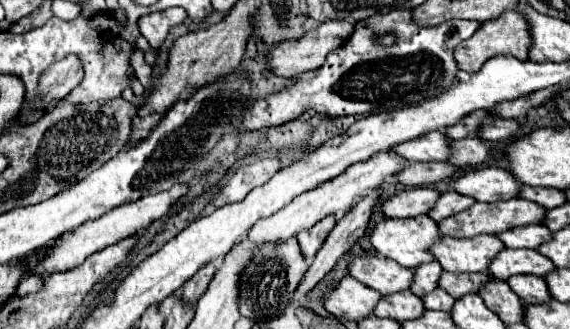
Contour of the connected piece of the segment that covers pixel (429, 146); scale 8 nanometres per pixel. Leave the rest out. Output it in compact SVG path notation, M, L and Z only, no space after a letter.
M431 131L393 147L393 151L409 161L445 161L449 159L449 141L443 131Z

